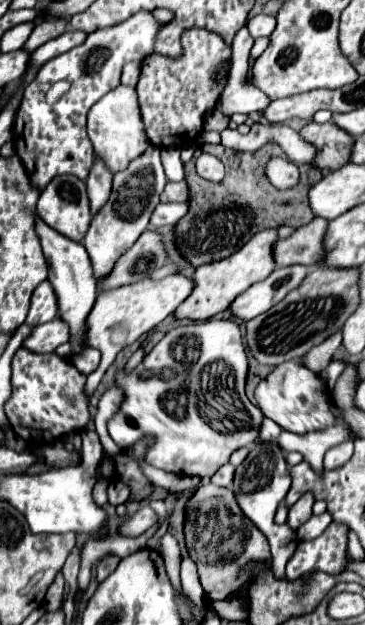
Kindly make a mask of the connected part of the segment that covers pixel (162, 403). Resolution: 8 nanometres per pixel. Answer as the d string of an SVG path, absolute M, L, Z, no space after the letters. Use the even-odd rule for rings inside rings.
M206 319L206 321L192 321L188 325L180 325L180 327L174 327L170 333L166 333L154 347L152 351L142 359L142 363L132 369L132 371L126 371L126 369L120 369L114 373L114 385L124 393L124 401L120 405L120 411L108 421L108 433L110 437L114 439L114 443L120 443L120 447L128 449L132 447L136 441L144 439L144 437L152 437L152 445L146 449L146 455L144 459L154 465L156 469L164 469L164 471L170 471L170 473L176 473L176 475L196 475L200 479L206 479L206 477L212 477L224 463L228 463L230 455L240 449L240 447L246 447L250 443L254 443L258 439L258 433L260 433L260 425L264 421L264 415L260 413L260 407L250 403L250 399L246 399L248 403L242 401L242 395L240 393L246 393L246 375L248 375L248 357L246 357L246 351L242 347L242 333L240 333L240 327L236 321L232 319ZM216 363L216 369L210 369L210 365Z

